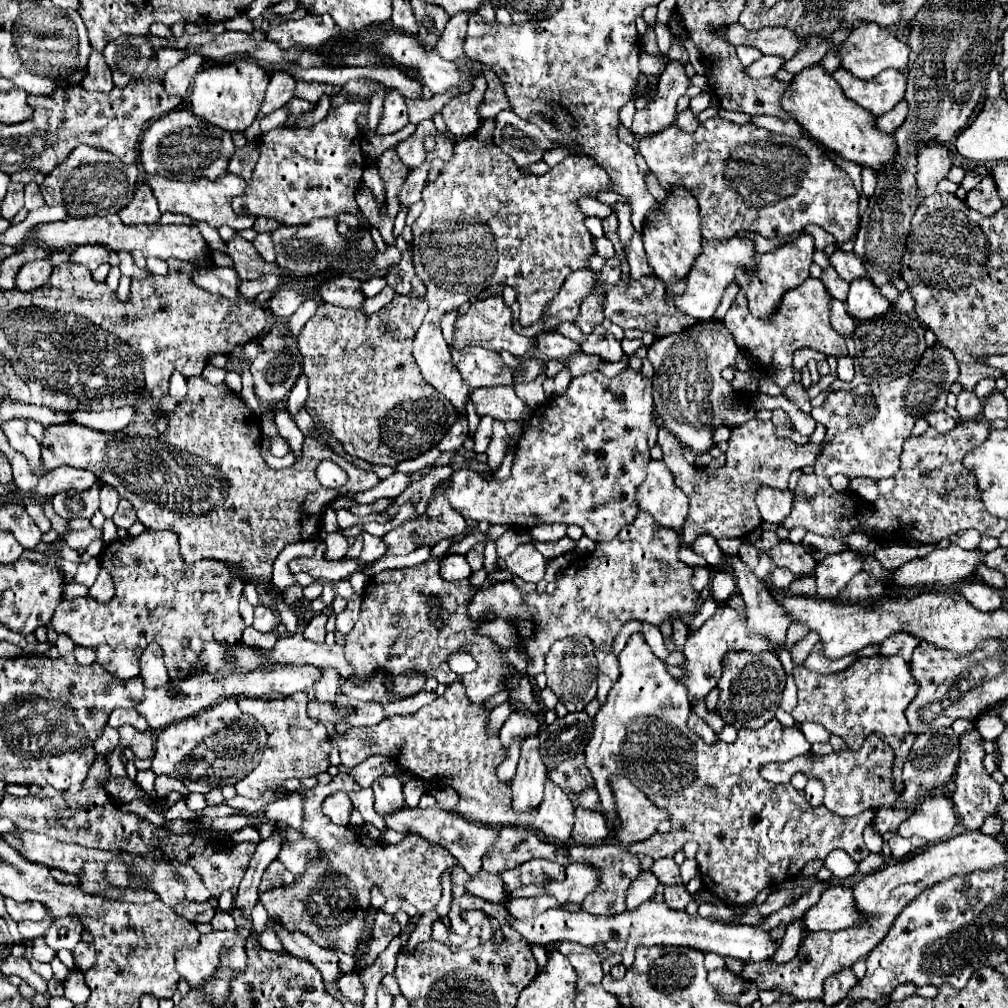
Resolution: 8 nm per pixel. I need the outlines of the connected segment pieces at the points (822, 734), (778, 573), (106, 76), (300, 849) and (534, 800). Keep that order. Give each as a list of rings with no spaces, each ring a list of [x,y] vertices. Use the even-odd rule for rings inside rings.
[[[803,722],[800,730],[811,744],[816,742],[828,742],[830,739],[830,733],[816,723]]]
[[[776,568],[772,574],[770,574],[770,584],[778,590],[784,590],[790,586],[792,580],[796,580],[798,576],[792,576],[792,572],[784,572],[784,568]]]
[[[92,52],[88,60],[88,74],[82,80],[82,88],[92,92],[110,92],[114,88],[110,68],[106,66],[104,56],[100,52]]]
[[[282,838],[282,848],[278,852],[278,860],[294,874],[302,876],[306,870],[306,862],[320,856],[320,848],[312,844],[312,840],[286,840]]]
[[[532,734],[522,742],[522,756],[512,778],[512,808],[526,812],[542,800],[544,782],[548,780],[546,764],[540,758],[538,736]]]

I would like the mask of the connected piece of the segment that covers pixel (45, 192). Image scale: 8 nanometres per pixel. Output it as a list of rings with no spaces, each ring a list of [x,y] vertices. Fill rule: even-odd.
[[[78,146],[40,184],[40,192],[50,206],[64,206],[70,216],[118,214],[134,196],[138,184],[138,164],[124,164],[106,150]]]

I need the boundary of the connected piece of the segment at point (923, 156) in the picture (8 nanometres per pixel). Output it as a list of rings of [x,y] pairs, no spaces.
[[[928,142],[916,150],[916,156],[918,156],[916,182],[918,182],[920,194],[926,198],[936,192],[938,182],[946,178],[950,170],[948,146],[940,142]]]

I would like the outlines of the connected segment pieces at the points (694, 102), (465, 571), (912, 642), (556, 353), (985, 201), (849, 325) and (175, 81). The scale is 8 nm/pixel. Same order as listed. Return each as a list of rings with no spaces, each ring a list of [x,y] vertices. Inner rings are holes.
[[[702,92],[700,96],[696,96],[696,98],[692,98],[692,100],[690,100],[690,108],[698,114],[698,112],[706,110],[706,108],[710,106],[710,102],[712,102],[712,96],[710,96],[708,92]]]
[[[450,554],[440,560],[440,578],[446,582],[458,582],[470,578],[472,570],[468,568],[468,562],[464,556]]]
[[[898,632],[896,636],[888,636],[888,640],[884,640],[880,644],[880,654],[884,656],[902,656],[906,662],[910,662],[912,652],[916,650],[916,646],[920,644],[920,640],[914,634],[908,632]]]
[[[560,332],[540,334],[536,348],[542,358],[556,358],[556,360],[562,360],[562,358],[568,358],[568,356],[580,352],[580,346],[574,344],[572,340],[568,340],[566,336],[562,336]]]
[[[986,176],[974,190],[970,190],[966,194],[966,204],[968,208],[980,212],[982,216],[992,216],[1002,208],[1002,200],[998,198],[994,180],[990,176]]]
[[[840,300],[830,302],[830,324],[836,332],[840,332],[846,338],[852,338],[852,328],[856,328],[856,322],[848,316],[848,312]]]
[[[190,54],[186,60],[178,62],[174,68],[170,68],[164,78],[162,78],[162,84],[164,84],[164,90],[168,94],[178,94],[178,96],[184,96],[192,86],[194,77],[200,68],[204,66],[202,62],[202,56],[200,54]]]

